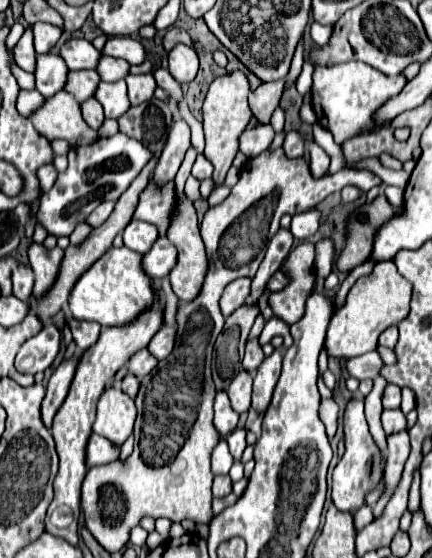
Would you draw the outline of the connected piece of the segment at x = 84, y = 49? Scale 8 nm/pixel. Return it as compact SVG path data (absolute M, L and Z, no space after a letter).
M72 38L60 48L60 56L64 58L70 70L88 70L96 68L96 62L100 62L102 52L96 50L88 40Z

